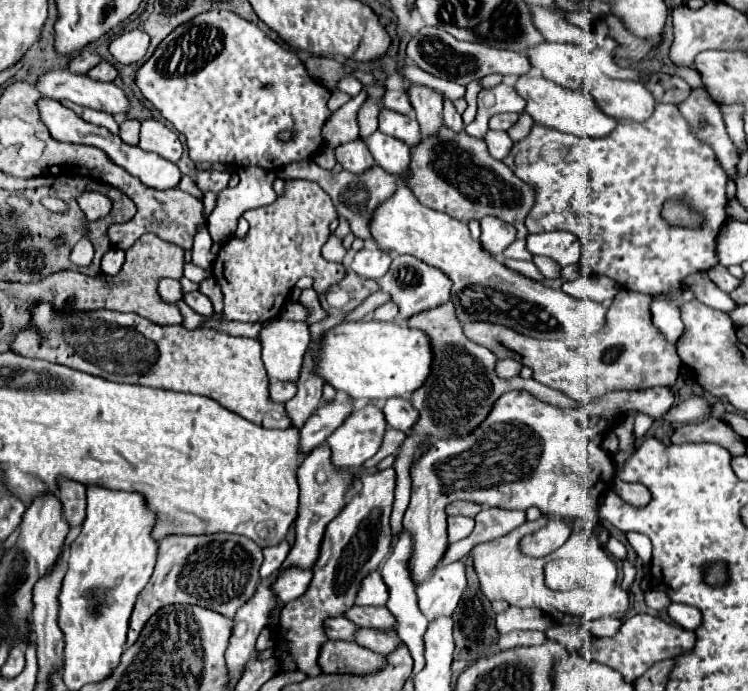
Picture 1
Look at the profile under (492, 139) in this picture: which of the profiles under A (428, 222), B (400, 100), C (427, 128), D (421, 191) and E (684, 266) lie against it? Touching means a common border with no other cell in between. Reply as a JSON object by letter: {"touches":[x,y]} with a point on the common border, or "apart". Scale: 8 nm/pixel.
{"A":"apart","B":"apart","C":"apart","D":{"touches":[489,153]},"E":{"touches":[510,152]}}

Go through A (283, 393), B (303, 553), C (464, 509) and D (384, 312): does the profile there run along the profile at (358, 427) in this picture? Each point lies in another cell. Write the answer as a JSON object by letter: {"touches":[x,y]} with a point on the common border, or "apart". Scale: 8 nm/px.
{"A":"apart","B":{"touches":[332,462]},"C":"apart","D":"apart"}

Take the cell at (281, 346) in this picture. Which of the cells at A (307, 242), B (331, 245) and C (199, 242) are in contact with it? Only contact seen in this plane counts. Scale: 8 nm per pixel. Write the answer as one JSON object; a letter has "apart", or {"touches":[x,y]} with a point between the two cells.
{"A":{"touches":[269,319]},"B":"apart","C":"apart"}

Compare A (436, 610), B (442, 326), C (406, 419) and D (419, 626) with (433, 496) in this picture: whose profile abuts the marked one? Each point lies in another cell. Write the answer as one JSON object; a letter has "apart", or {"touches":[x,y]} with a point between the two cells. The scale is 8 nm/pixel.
{"A":{"touches":[429,577]},"B":{"touches":[492,408]},"C":"apart","D":{"touches":[409,556]}}

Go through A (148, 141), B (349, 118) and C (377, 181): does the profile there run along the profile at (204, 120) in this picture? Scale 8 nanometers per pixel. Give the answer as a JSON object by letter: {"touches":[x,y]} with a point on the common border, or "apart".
{"A":{"touches":[170,126]},"B":{"touches":[323,127]},"C":{"touches":[294,162]}}

